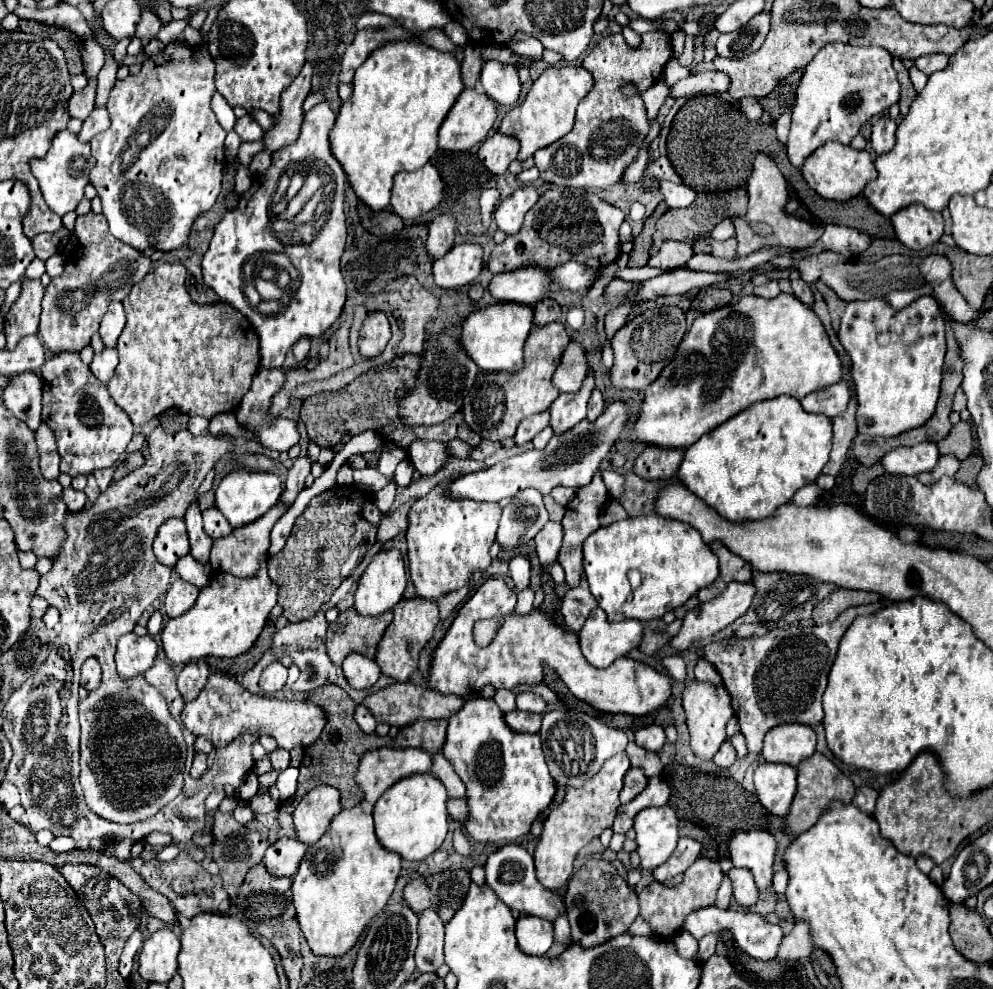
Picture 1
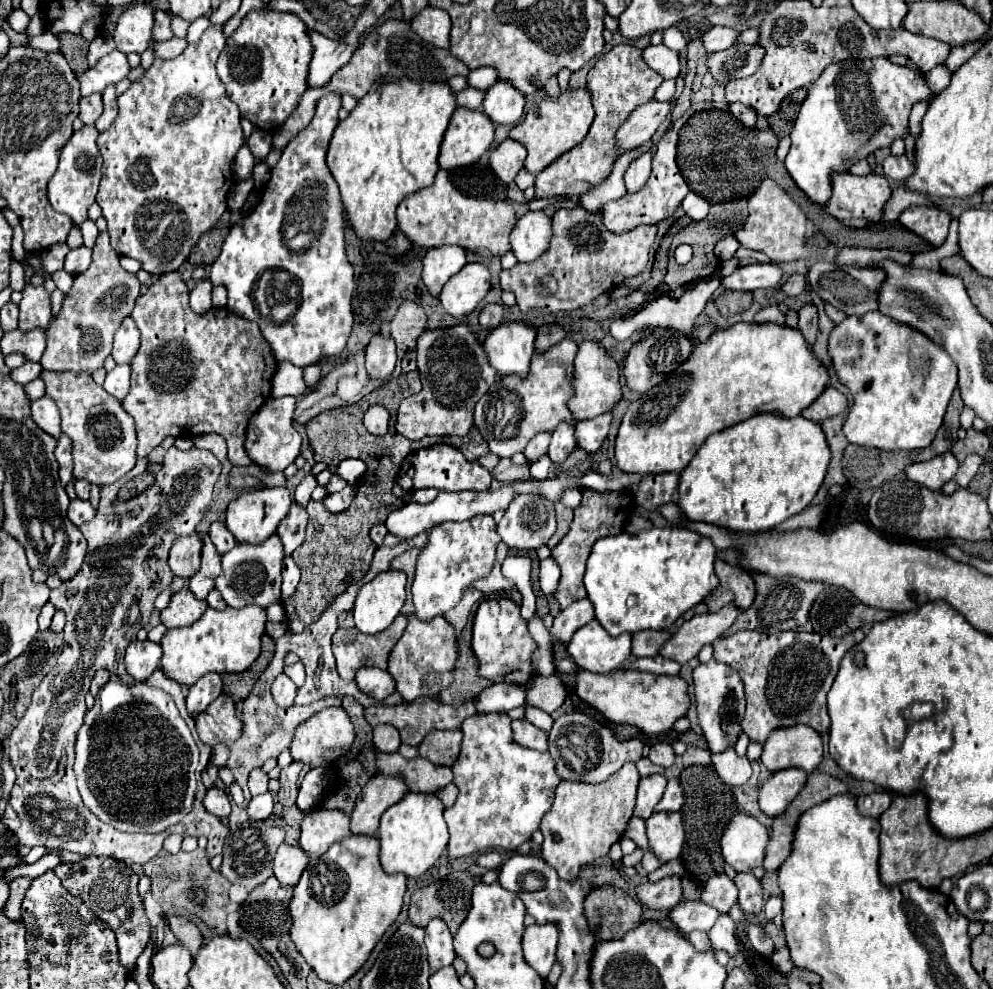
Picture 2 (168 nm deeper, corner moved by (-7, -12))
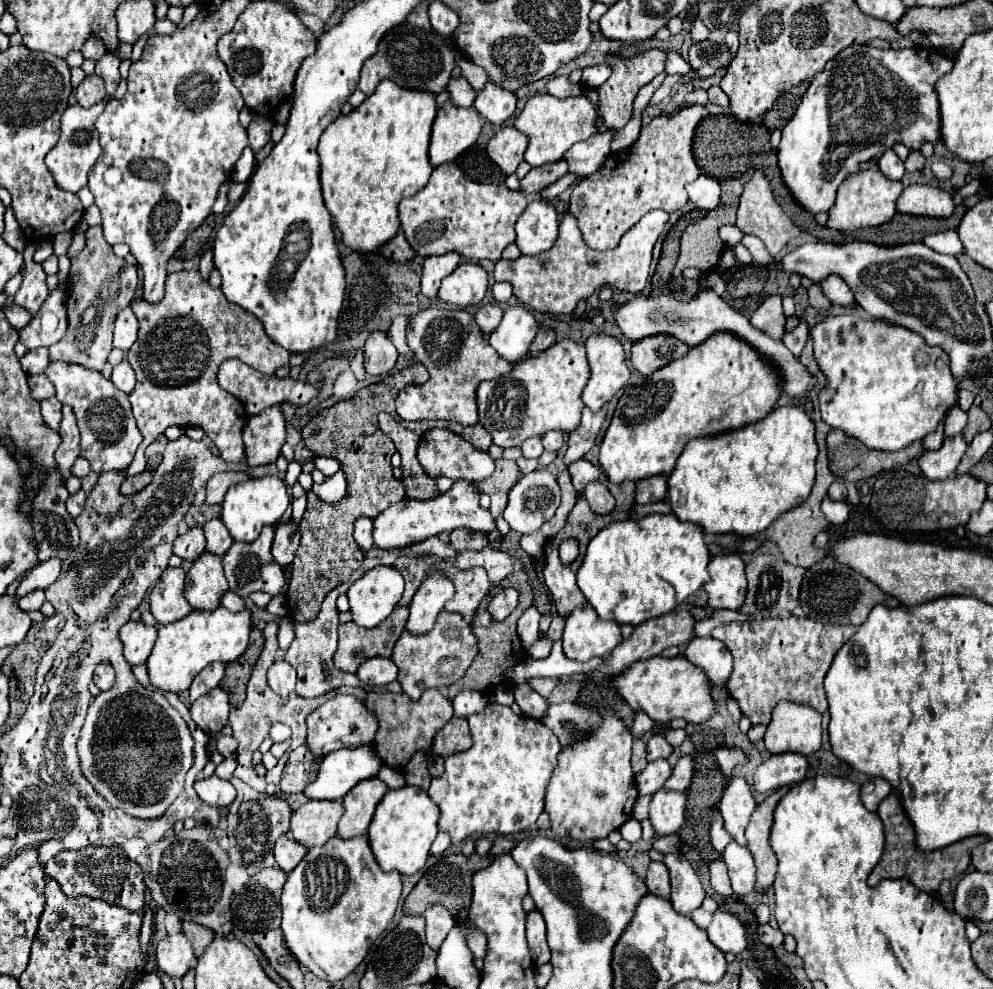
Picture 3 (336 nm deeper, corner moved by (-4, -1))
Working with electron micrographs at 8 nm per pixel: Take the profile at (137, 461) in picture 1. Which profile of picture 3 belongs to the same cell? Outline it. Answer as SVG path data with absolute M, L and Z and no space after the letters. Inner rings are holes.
M144 471L144 473L140 473L140 475L128 477L128 479L122 483L120 491L122 491L124 495L134 495L134 493L142 491L150 481L152 481L152 473L150 473L150 471Z

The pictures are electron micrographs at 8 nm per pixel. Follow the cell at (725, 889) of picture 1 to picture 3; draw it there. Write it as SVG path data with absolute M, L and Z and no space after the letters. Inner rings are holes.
M716 911L712 923L708 925L706 931L708 931L710 941L722 953L740 955L746 949L746 931L744 931L744 925L732 913Z

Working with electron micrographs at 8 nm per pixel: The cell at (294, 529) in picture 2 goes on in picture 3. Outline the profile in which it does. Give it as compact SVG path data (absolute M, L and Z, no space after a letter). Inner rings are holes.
M286 521L276 527L276 537L272 543L272 557L278 565L286 567L292 563L294 553L300 545L300 529L294 521Z

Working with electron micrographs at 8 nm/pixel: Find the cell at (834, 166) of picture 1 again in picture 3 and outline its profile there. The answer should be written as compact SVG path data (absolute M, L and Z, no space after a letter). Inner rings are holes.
M876 169L850 175L838 189L838 199L832 211L828 213L826 227L842 231L842 233L850 233L850 231L864 229L864 227L884 225L896 215L896 199L900 197L902 189L904 187L900 181L890 181Z

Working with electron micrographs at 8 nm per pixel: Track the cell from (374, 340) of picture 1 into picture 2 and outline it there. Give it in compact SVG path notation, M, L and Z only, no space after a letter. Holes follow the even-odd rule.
M373 336L365 348L365 368L371 378L387 378L395 370L395 342L383 336Z

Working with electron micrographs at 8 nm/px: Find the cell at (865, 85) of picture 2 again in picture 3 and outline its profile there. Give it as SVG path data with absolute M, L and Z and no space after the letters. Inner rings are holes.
M852 45L842 49L826 63L826 69L814 77L798 105L796 115L782 129L778 145L778 167L782 181L792 199L810 215L826 213L836 203L838 187L860 171L862 161L870 161L878 153L892 149L896 143L920 151L922 143L940 143L940 103L936 97L936 81L952 71L954 59L936 49L876 49L868 45Z

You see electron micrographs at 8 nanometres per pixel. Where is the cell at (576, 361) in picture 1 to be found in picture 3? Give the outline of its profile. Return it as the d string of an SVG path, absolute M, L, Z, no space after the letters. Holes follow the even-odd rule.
M604 333L590 335L586 351L592 375L582 397L586 407L600 411L602 405L608 403L630 379L626 353L618 339Z

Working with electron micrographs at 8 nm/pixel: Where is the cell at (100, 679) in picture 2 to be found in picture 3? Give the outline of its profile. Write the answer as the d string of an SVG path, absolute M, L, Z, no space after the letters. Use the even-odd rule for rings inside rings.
M100 663L94 671L94 683L100 691L108 691L114 685L114 669L110 663Z

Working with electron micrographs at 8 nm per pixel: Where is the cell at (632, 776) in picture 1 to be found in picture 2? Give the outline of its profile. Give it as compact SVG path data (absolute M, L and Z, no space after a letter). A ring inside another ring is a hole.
M659 774L641 778L639 792L637 792L637 804L635 804L635 816L647 820L653 814L653 806L661 800L665 792L665 784L667 784L667 778Z

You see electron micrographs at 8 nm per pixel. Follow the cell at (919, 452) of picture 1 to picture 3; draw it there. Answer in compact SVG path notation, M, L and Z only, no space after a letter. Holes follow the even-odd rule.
M962 435L944 437L944 443L938 451L926 451L920 455L920 469L928 479L948 479L956 475L956 467L960 465L960 459L966 449L968 443Z

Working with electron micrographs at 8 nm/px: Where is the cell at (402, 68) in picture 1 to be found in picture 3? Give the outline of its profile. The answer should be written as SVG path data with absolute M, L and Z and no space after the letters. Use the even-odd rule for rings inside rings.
M384 79L372 97L368 97L350 115L340 115L320 137L320 181L324 203L342 233L342 243L358 253L372 253L388 243L400 231L398 203L404 197L418 193L430 179L432 165L428 161L430 129L436 117L434 95L426 91L412 91Z

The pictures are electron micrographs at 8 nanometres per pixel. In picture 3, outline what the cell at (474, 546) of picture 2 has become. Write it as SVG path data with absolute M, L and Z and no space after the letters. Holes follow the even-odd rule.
M440 571L428 573L424 583L418 587L412 603L408 605L410 617L406 629L412 635L428 633L434 627L438 613L444 609L444 603L452 595L454 595L454 585L448 577L444 577Z

